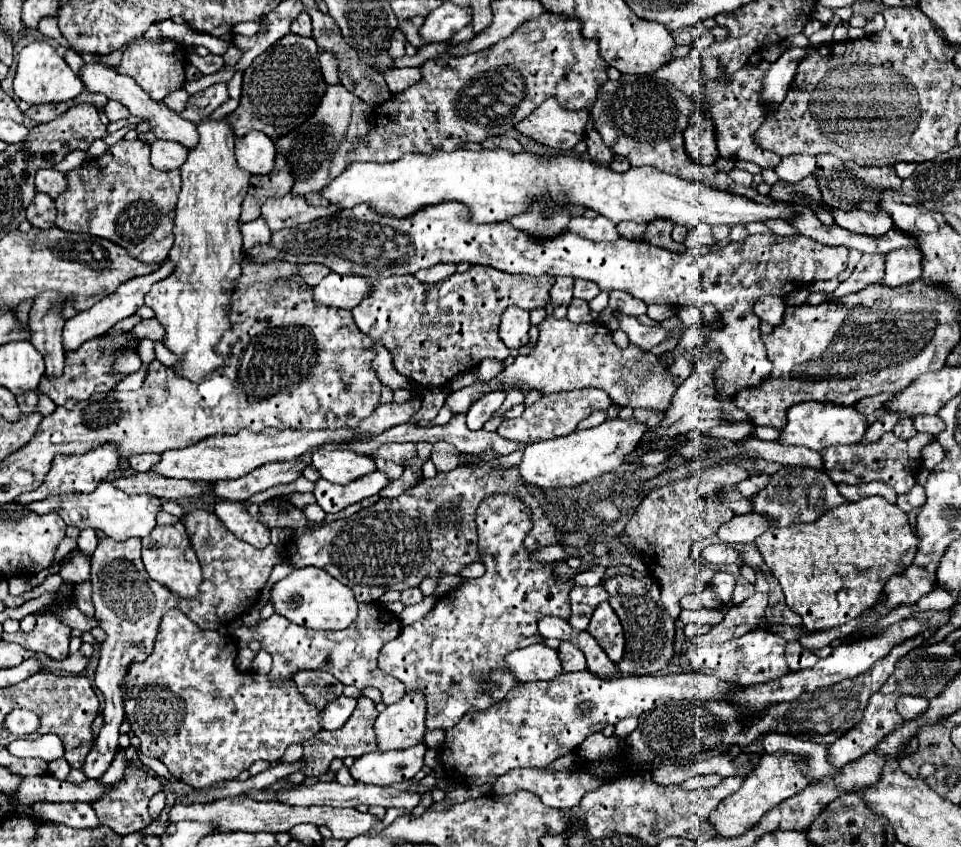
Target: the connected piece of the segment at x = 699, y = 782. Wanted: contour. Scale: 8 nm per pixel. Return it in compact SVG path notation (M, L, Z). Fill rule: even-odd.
M697 775L697 777L691 777L689 781L679 783L677 787L683 787L685 791L695 791L699 787L715 787L719 783L721 783L721 775Z

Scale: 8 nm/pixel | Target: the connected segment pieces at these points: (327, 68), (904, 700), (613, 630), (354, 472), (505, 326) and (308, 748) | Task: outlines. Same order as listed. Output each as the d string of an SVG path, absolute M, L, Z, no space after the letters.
M321 53L319 63L321 63L321 73L325 77L325 83L327 85L339 83L339 77L337 77L337 59L331 53Z
M911 695L901 697L899 703L897 703L897 711L901 713L903 719L919 719L919 715L927 713L927 707L929 707L927 699L911 697Z
M599 603L587 631L597 639L597 643L603 647L603 651L609 655L613 663L621 661L623 649L625 649L623 627L609 603Z
M317 449L311 465L317 473L331 483L349 483L361 475L375 471L375 461L351 449Z
M507 307L501 317L499 337L509 349L519 349L529 343L529 313L521 307Z
M359 697L357 709L353 711L351 719L337 731L321 731L321 735L311 737L307 743L303 743L303 757L301 757L301 773L305 777L321 777L329 771L329 765L333 759L345 759L345 757L361 757L365 753L377 751L377 737L373 731L373 723L377 719L375 703L369 697Z

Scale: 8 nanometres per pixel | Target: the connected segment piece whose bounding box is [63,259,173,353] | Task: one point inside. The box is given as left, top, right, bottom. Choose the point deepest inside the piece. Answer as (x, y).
(86, 325)

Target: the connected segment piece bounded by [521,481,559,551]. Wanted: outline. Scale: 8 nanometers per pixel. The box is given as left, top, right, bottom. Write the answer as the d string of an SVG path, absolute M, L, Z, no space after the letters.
M521 481L521 499L525 499L527 507L531 509L531 523L533 523L531 531L527 533L527 537L525 537L525 541L523 541L523 543L525 543L525 549L535 551L535 549L541 549L541 547L545 547L545 545L559 543L559 539L555 537L555 529L551 527L549 519L545 517L539 501L531 495L529 489L525 489L523 481Z

